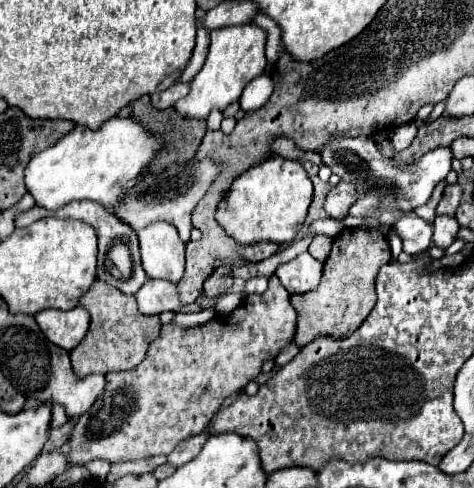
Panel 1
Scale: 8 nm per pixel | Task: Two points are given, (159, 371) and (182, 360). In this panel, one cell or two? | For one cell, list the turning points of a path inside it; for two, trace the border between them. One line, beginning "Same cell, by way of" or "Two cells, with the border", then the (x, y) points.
Same cell, by way of (172, 377)

